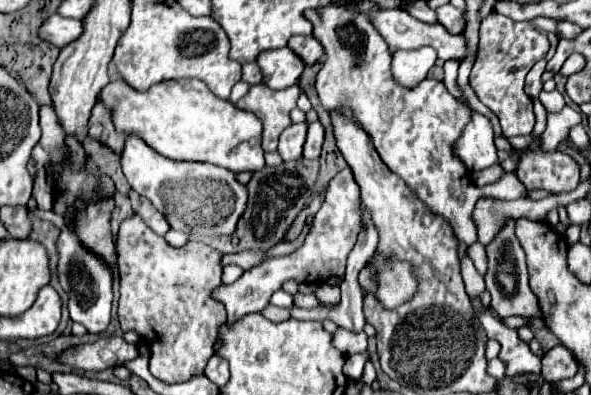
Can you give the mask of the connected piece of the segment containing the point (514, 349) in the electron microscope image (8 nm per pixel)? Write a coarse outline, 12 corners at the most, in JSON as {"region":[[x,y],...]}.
{"region":[[482,311],[488,339],[502,345],[498,359],[506,377],[541,372],[541,358],[514,329]]}

